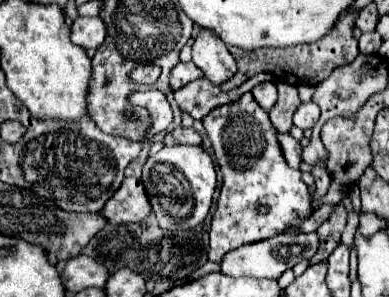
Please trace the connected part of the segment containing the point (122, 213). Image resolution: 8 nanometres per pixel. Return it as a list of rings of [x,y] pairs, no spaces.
[[[126,178],[116,194],[108,200],[102,214],[112,224],[128,224],[128,222],[142,222],[146,216],[152,214],[152,206],[148,194],[144,190],[142,180]]]

